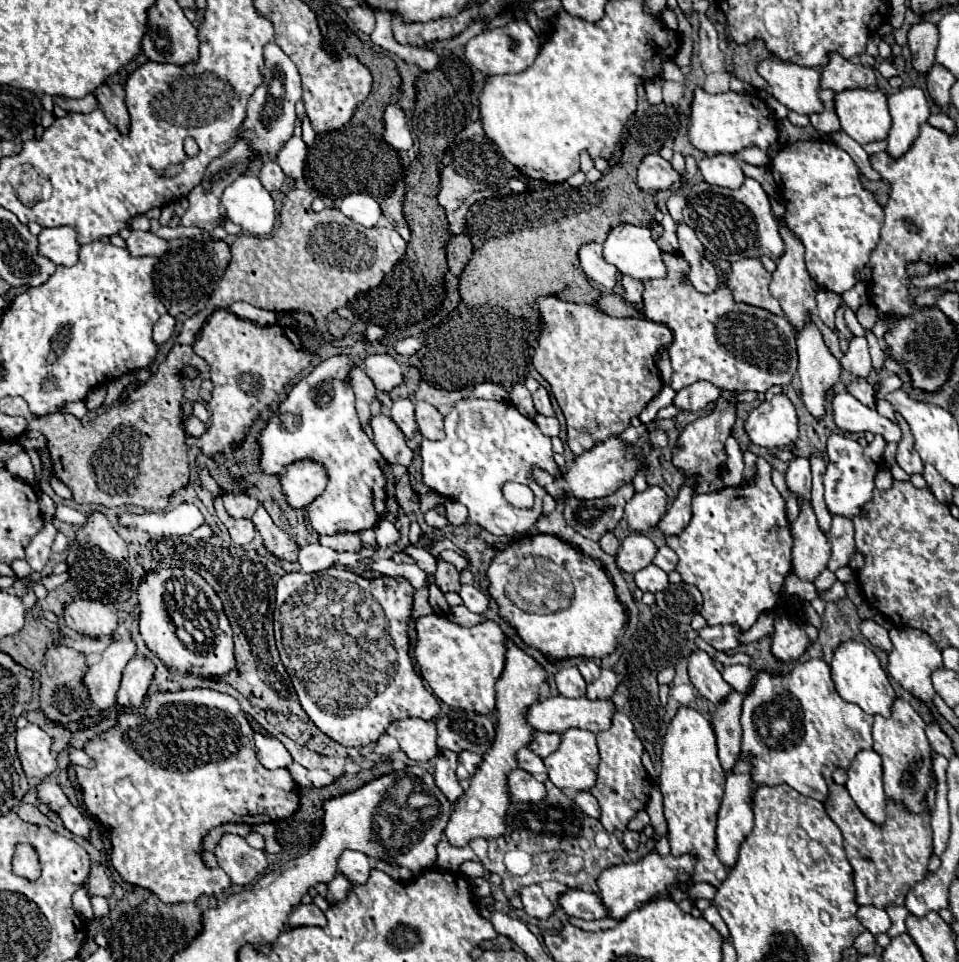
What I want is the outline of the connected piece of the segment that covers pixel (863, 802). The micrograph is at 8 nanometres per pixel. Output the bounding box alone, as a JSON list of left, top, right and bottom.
[848,749,886,823]

